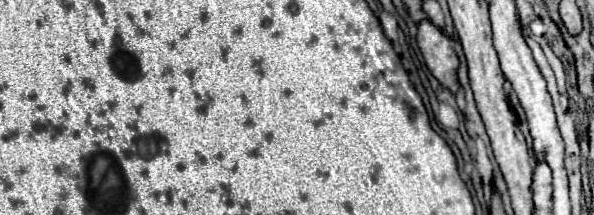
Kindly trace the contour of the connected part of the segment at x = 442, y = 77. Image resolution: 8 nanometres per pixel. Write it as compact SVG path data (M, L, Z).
M430 21L418 25L418 47L424 55L424 63L430 73L452 93L460 91L458 85L458 67L460 59L450 45L450 39L444 31L440 31Z

